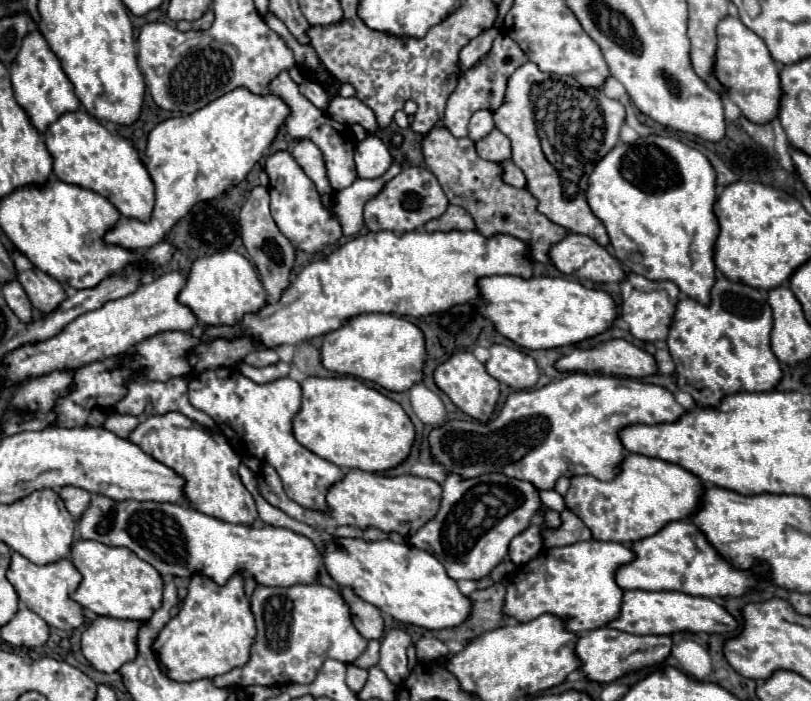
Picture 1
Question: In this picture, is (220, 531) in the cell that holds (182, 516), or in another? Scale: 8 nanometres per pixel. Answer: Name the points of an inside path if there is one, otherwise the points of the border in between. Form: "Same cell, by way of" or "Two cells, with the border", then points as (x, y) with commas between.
Same cell, by way of (191, 524)

